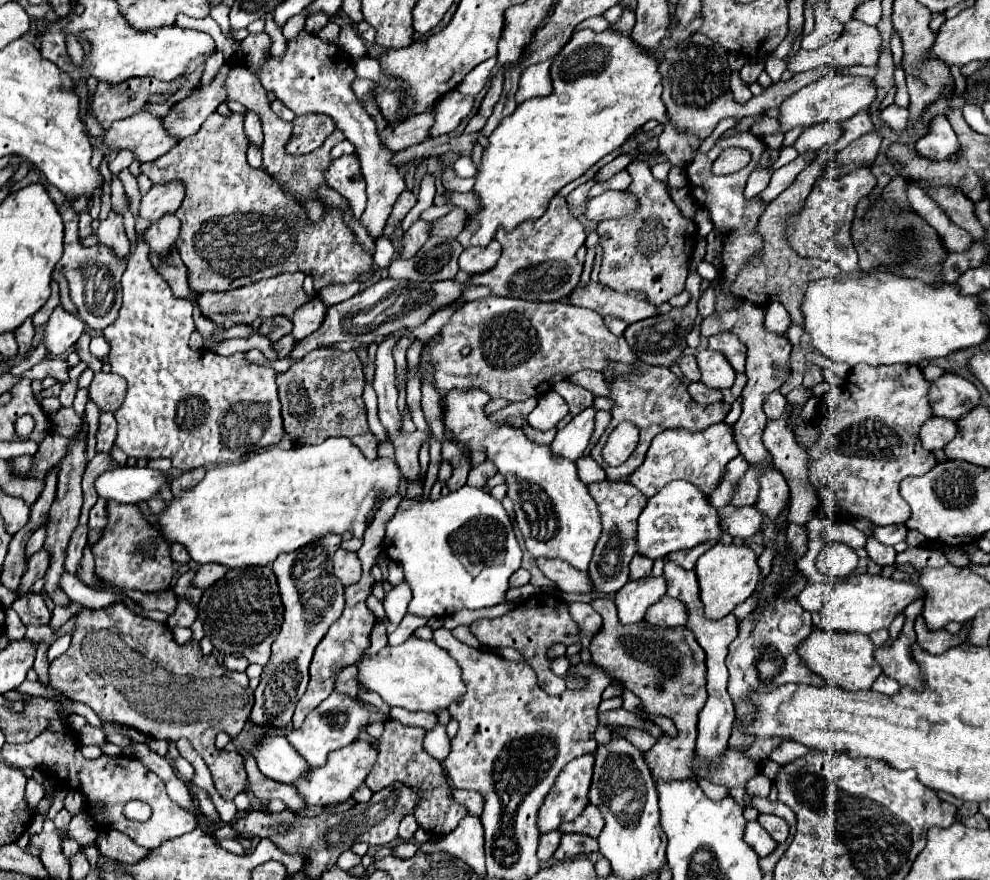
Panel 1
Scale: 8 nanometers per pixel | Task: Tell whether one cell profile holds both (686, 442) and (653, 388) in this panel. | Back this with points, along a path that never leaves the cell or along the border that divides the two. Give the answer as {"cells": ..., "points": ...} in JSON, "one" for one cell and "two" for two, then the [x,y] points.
{"cells":"two","points":[[625,483],[625,480],[642,465],[654,437],[657,437],[660,433],[666,432],[668,429],[701,431],[710,428],[710,425],[724,421]]}

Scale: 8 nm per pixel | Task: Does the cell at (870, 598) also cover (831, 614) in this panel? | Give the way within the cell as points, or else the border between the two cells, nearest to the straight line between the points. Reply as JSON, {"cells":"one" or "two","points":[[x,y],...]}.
{"cells":"one","points":[[851,607]]}

